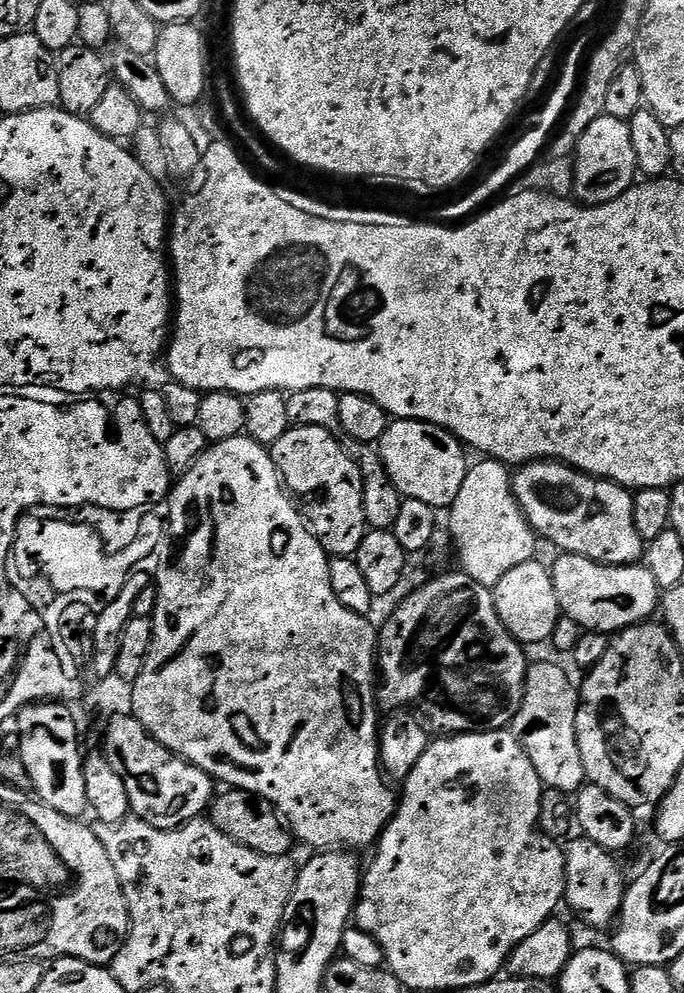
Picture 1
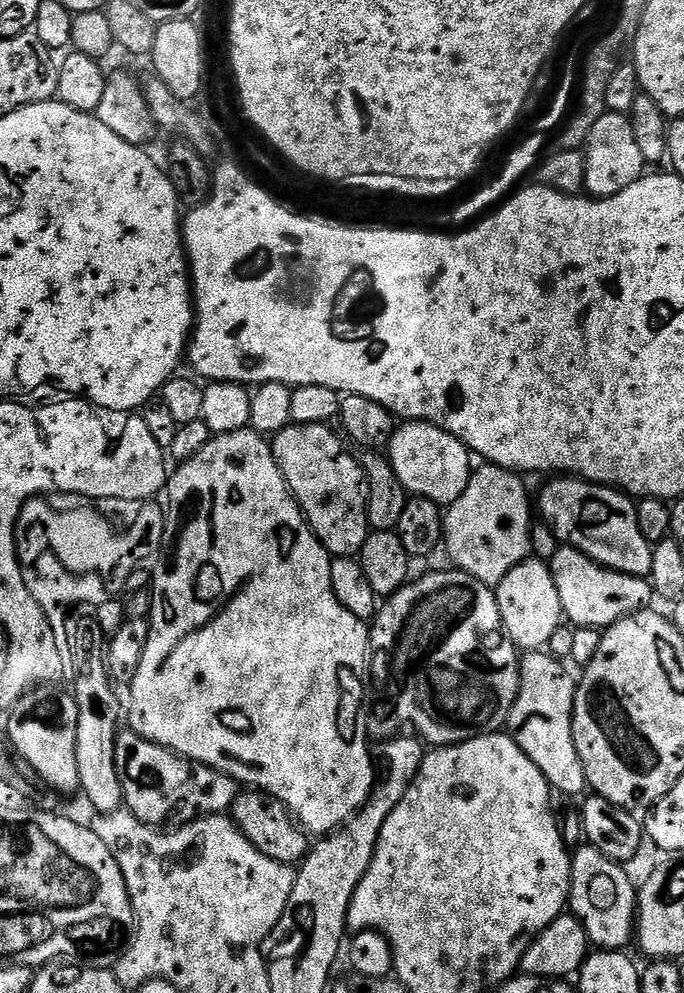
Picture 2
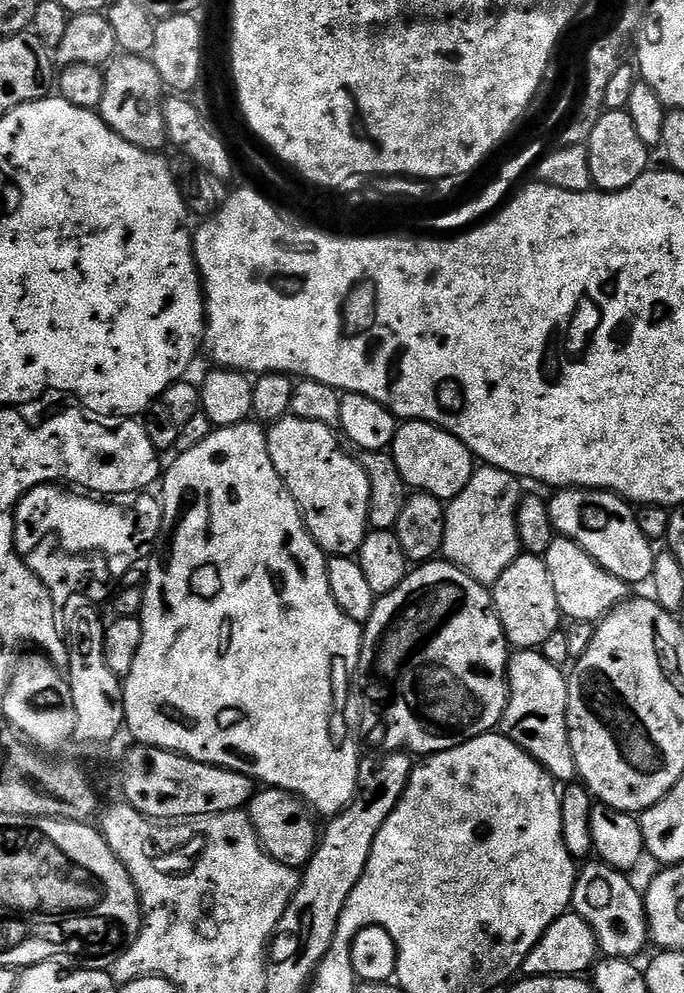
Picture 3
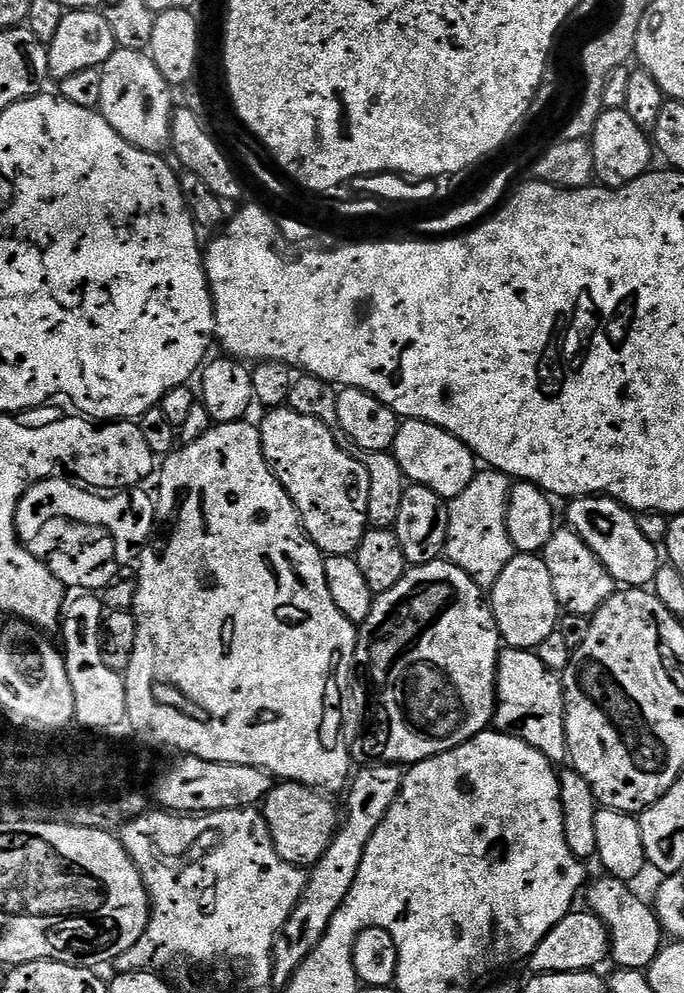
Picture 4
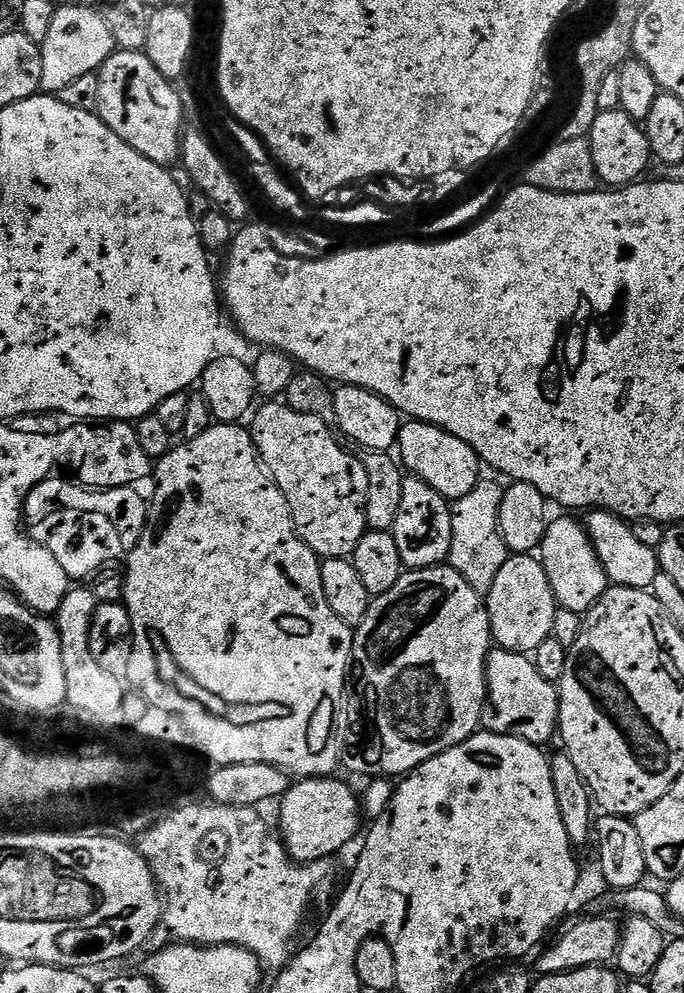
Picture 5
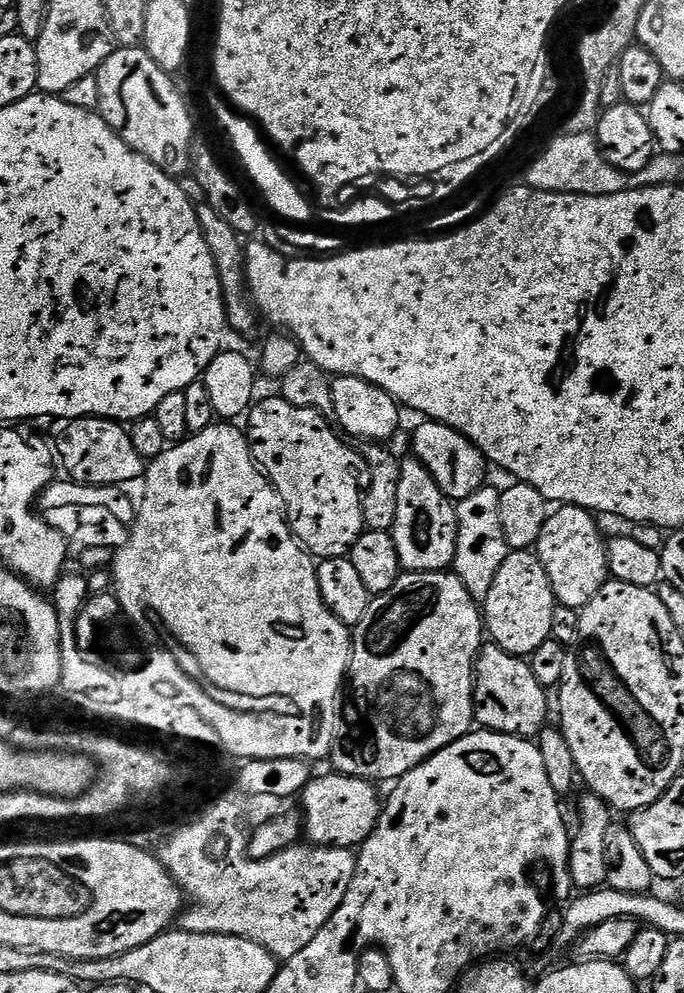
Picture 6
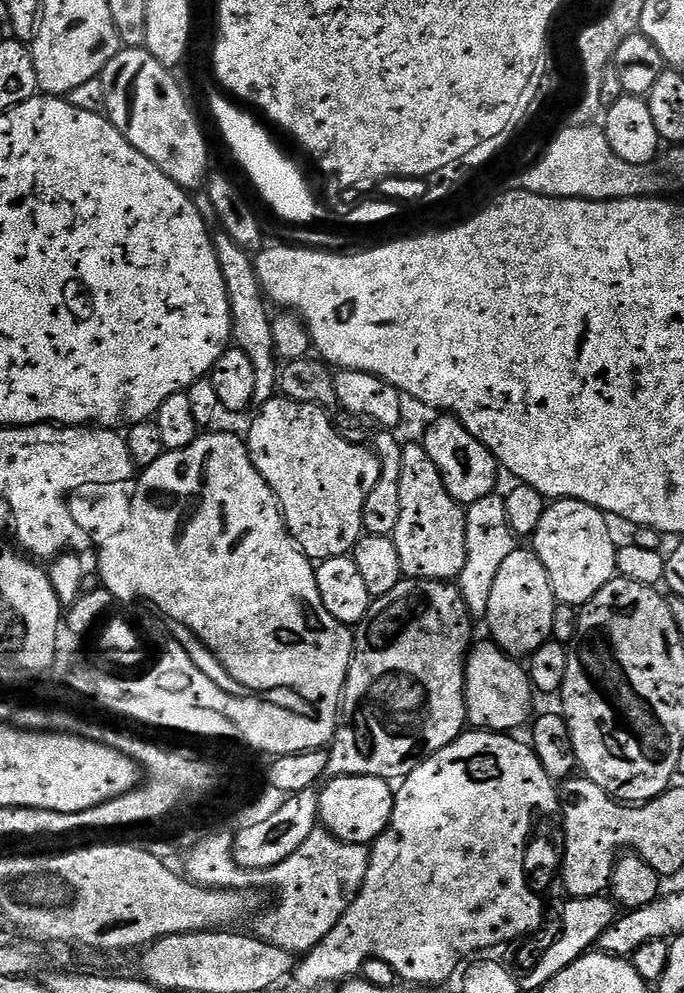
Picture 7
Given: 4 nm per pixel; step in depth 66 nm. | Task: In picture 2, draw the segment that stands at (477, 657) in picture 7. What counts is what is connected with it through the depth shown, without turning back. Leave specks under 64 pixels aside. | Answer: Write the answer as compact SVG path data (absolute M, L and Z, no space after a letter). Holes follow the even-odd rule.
M544 650L524 652L520 656L520 689L508 715L507 735L542 770L548 787L564 796L576 796L588 788L578 750L574 750L572 710L577 681L568 677L565 665Z

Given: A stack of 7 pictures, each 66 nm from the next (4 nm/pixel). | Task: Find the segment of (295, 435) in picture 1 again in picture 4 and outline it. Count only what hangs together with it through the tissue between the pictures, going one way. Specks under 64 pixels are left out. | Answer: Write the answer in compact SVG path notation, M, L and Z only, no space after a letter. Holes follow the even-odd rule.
M287 406L265 411L263 415L264 421L259 421L258 427L264 457L272 467L272 473L280 479L280 485L286 490L286 494L290 494L300 515L304 533L325 557L352 556L365 532L369 531L366 506L370 498L370 478L366 470L351 451L340 448L339 442L332 437L335 436L333 429L318 422L318 418L298 414Z

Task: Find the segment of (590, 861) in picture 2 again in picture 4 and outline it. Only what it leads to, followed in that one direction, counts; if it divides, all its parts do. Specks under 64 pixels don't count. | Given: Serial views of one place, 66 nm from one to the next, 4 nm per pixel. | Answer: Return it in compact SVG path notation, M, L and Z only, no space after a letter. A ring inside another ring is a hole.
M604 874L601 875L601 880L596 880L587 885L586 896L588 892L587 907L591 911L597 913L600 921L608 928L608 942L610 945L610 960L611 963L616 963L615 967L620 970L629 972L644 972L654 962L654 958L658 958L660 949L666 940L666 933L660 926L660 920L656 917L655 907L651 903L648 904L644 900L639 900L634 893L631 892L631 887L626 886L625 881L616 880L614 877Z

